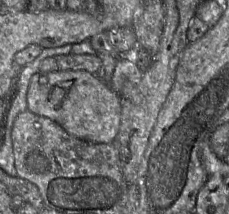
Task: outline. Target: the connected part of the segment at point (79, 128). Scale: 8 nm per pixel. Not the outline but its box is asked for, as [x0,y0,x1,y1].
[27,70,121,143]

